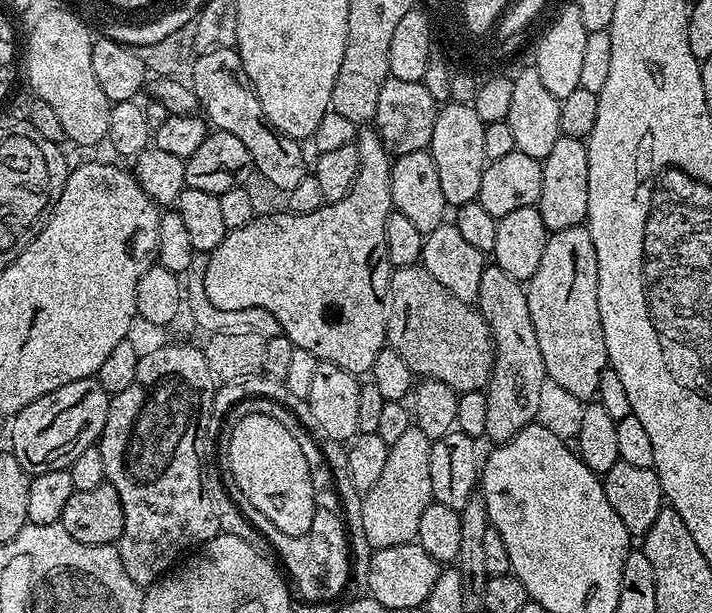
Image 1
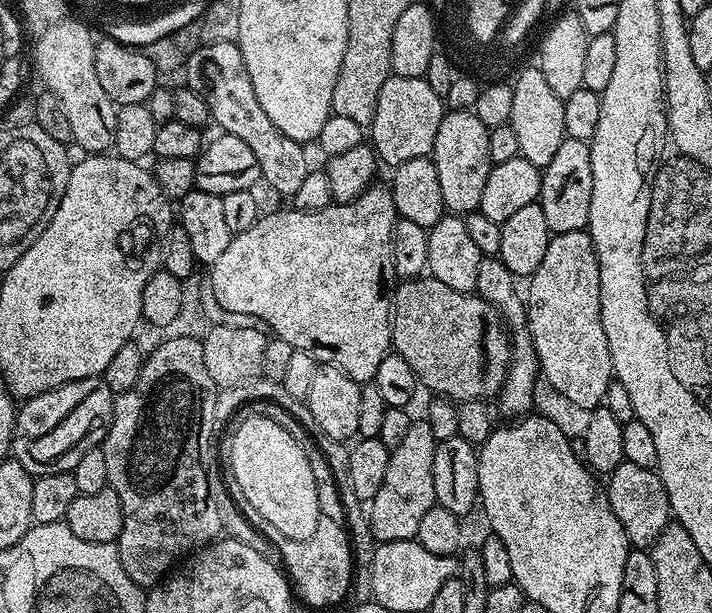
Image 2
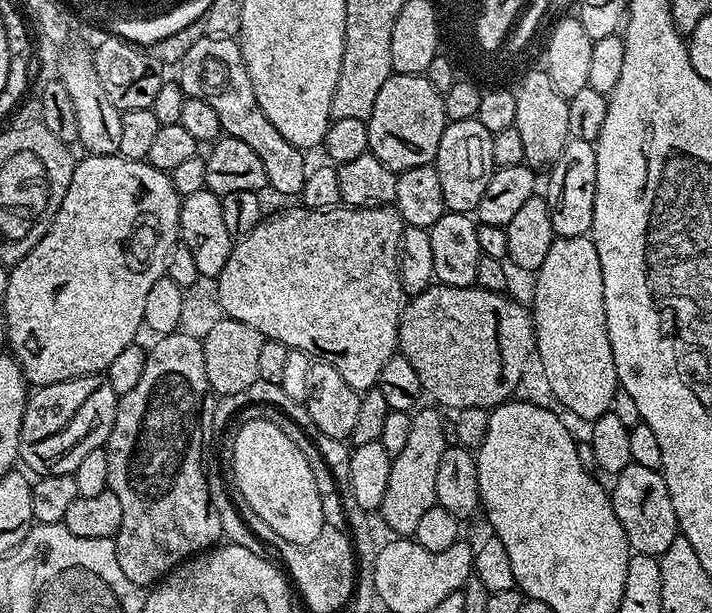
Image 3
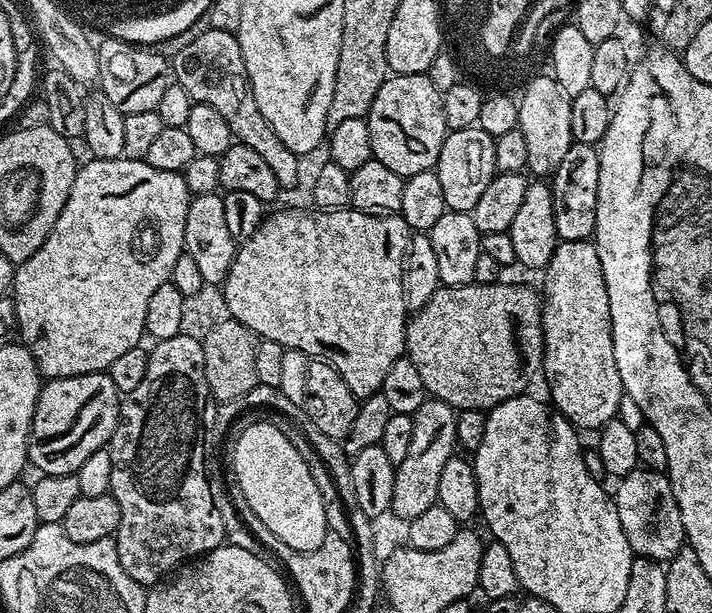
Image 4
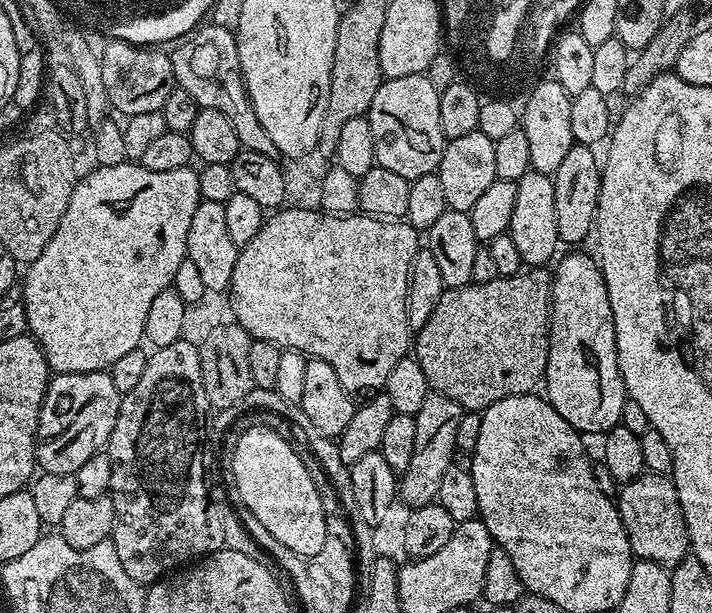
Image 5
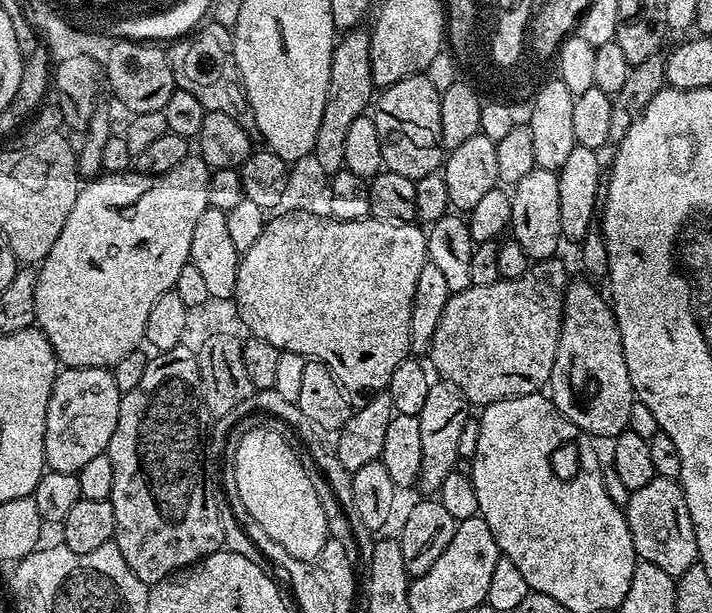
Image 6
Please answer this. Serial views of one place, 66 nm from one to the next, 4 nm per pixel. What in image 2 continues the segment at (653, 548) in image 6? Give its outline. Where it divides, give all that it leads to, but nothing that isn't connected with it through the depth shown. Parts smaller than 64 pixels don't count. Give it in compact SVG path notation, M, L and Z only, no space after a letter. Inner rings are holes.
M623 460L607 477L606 491L610 510L622 522L622 530L626 530L629 545L636 550L648 550L656 543L662 530L670 523L670 509L666 486L662 486L662 478L655 468L634 466L634 462Z

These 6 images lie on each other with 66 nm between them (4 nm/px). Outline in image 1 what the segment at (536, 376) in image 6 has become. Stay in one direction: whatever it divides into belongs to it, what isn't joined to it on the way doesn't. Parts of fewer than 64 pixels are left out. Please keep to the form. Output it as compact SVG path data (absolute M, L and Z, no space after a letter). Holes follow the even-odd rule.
M420 264L395 269L388 277L386 296L389 300L387 347L405 359L413 375L445 383L457 394L487 389L496 347L481 312L462 302L462 298L454 298Z

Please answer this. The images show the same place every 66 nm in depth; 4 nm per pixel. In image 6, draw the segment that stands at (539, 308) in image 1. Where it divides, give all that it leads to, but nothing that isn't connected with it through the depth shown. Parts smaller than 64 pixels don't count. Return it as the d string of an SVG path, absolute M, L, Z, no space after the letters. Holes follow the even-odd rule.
M573 279L564 291L564 317L562 330L558 338L558 354L554 358L554 370L550 381L550 399L552 405L569 420L578 426L581 432L594 437L598 435L619 436L625 431L630 418L630 406L634 399L630 374L626 370L626 358L622 350L622 338L618 330L616 314L611 303L595 288L593 281Z

